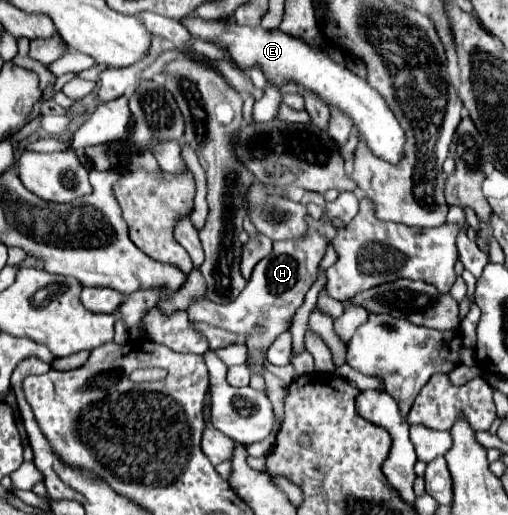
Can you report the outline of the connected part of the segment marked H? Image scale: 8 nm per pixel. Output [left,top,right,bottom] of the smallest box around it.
[186,233,328,376]

